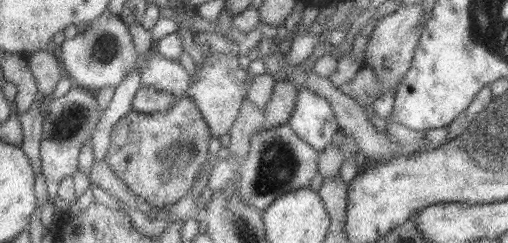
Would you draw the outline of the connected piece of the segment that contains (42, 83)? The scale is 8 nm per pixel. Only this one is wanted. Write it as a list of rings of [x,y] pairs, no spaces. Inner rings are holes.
[[[45,49],[24,56],[33,74],[39,98],[48,99],[63,78],[61,64],[53,52]]]

